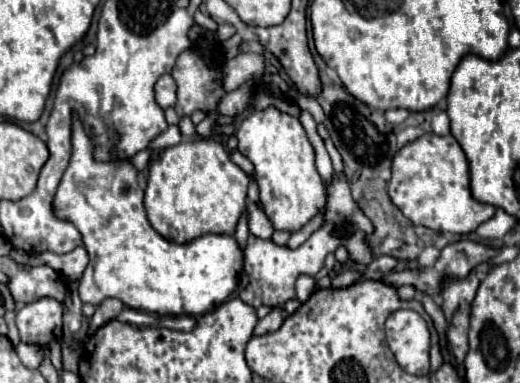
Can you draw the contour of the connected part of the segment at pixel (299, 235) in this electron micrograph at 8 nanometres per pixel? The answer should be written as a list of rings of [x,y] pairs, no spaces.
[[[324,209],[310,221],[310,223],[307,223],[302,229],[300,229],[297,232],[292,233],[290,239],[286,243],[287,247],[290,247],[290,249],[295,249],[296,247],[300,246],[310,235],[320,228],[320,225],[324,225],[324,221],[326,221],[326,217],[324,217],[326,213],[324,213]]]

